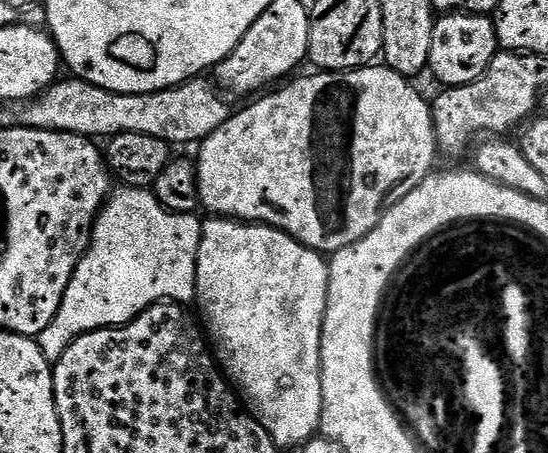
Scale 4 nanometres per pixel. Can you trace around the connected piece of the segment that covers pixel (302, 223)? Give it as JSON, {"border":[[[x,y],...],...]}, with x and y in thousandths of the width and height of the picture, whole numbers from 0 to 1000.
{"border":[[[703,143],[651,148],[648,157],[591,157],[571,163],[558,166],[553,174],[531,172],[527,181],[515,188],[524,188],[524,192],[509,190],[500,196],[509,196],[509,201],[495,199],[485,205],[495,205],[495,210],[480,208],[471,214],[480,214],[480,219],[465,216],[456,223],[465,223],[465,227],[453,230],[443,245],[429,243],[420,263],[409,267],[409,276],[401,276],[401,285],[394,285],[378,307],[369,309],[359,327],[361,342],[358,340],[365,450],[370,459],[378,457],[383,464],[385,477],[432,483],[445,492],[474,492],[480,501],[500,501],[507,510],[526,514],[535,528],[547,532],[571,554],[608,558],[657,532],[672,514],[679,514],[679,506],[686,506],[686,497],[697,486],[701,459],[706,455],[704,437],[710,430],[732,433],[743,415],[768,408],[794,375],[792,349],[801,349],[803,336],[799,305],[792,298],[786,230],[748,185],[754,181],[743,168],[723,161]]]}

